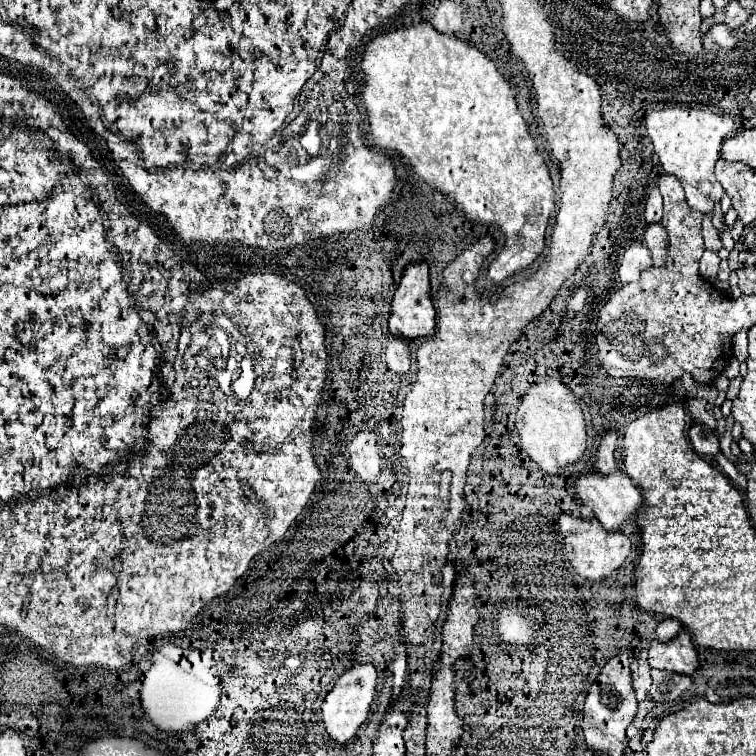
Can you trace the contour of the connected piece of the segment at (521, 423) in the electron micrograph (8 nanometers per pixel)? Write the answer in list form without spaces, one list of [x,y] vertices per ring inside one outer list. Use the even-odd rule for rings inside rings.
[[[548,377],[530,387],[522,399],[522,405],[518,407],[516,427],[520,433],[522,449],[548,475],[558,475],[564,465],[576,463],[586,449],[586,423],[582,409],[572,389],[554,377]],[[528,397],[532,397],[532,403],[528,403]]]

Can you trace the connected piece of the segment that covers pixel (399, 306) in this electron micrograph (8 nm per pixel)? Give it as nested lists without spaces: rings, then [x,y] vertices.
[[[410,263],[400,279],[400,285],[392,299],[392,315],[390,315],[390,333],[402,335],[404,339],[416,339],[434,335],[434,307],[430,299],[430,275],[428,275],[428,263]]]

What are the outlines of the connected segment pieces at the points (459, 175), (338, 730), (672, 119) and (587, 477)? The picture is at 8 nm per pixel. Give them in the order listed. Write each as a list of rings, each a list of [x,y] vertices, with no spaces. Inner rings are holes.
[[[428,21],[378,35],[366,45],[360,69],[372,143],[408,157],[414,171],[434,189],[448,195],[470,221],[502,229],[506,245],[488,267],[490,281],[500,283],[526,269],[544,249],[546,227],[556,209],[556,193],[548,167],[518,111],[510,81],[474,45],[456,35],[438,33]]]
[[[356,665],[350,671],[346,671],[336,681],[336,685],[332,687],[332,691],[326,695],[324,705],[322,705],[326,733],[334,741],[338,741],[338,743],[350,741],[356,735],[358,727],[368,717],[368,711],[370,711],[370,703],[374,699],[374,693],[376,693],[376,669],[374,669],[374,665]]]
[[[674,105],[674,107],[652,107],[660,111],[652,111],[646,119],[648,123],[648,137],[654,143],[654,149],[660,157],[660,163],[666,173],[676,175],[686,191],[688,205],[708,213],[714,209],[714,201],[722,197],[724,189],[714,177],[714,165],[720,159],[720,145],[722,141],[736,131],[736,115],[728,115],[716,111],[712,107],[700,105]],[[668,137],[668,139],[664,139]],[[660,145],[664,149],[660,149]]]
[[[620,469],[612,471],[610,475],[602,475],[598,471],[594,473],[582,473],[576,483],[576,495],[578,499],[588,505],[594,511],[594,517],[604,525],[604,529],[608,531],[620,531],[626,523],[634,521],[636,511],[642,505],[642,493],[640,489],[632,483],[632,479],[628,475],[624,475]]]

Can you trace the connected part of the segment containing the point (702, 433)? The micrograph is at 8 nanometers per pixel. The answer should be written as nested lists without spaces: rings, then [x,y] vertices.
[[[694,423],[690,427],[690,443],[698,455],[716,455],[720,451],[718,437],[714,431],[706,431],[702,425]]]

